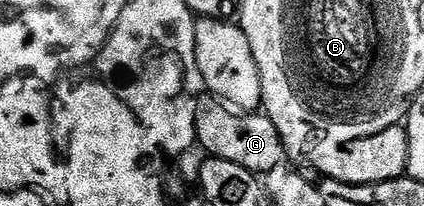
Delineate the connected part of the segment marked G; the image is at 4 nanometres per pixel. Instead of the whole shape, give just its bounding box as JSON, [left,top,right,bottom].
[196,91,286,175]

